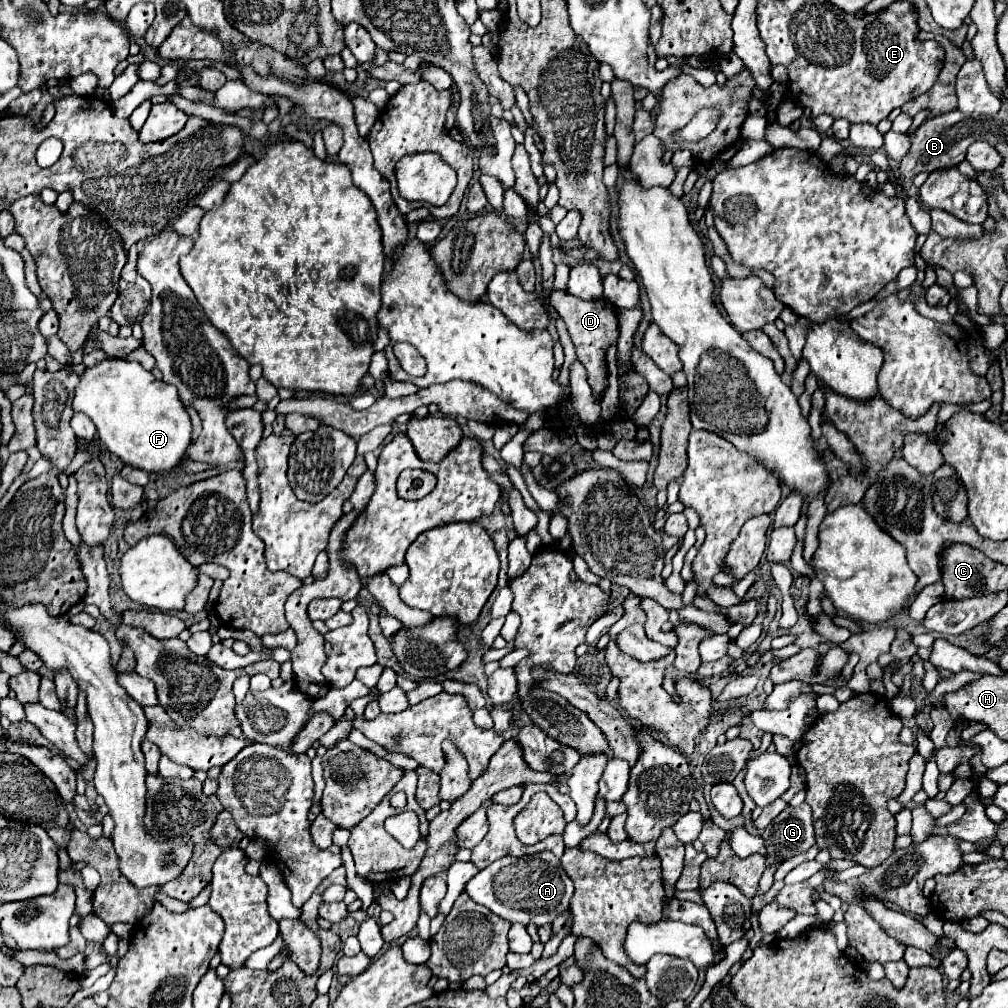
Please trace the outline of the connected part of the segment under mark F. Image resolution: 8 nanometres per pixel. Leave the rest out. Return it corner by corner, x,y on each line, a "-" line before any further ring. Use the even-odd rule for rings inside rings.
113,357
87,369
75,389
73,409
83,411
95,423
97,435
109,453
147,473
163,475
173,471
191,445
191,419
177,389
157,381
139,363

